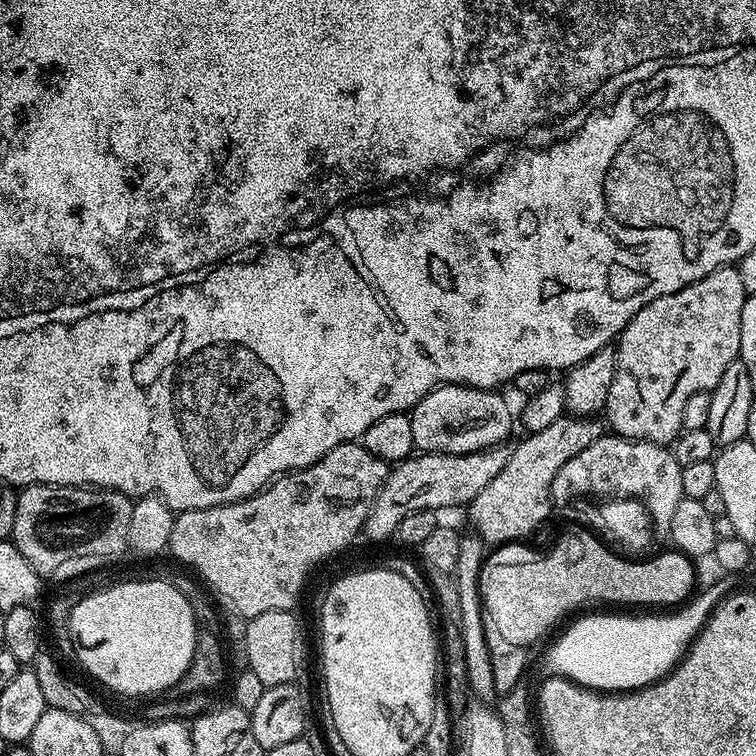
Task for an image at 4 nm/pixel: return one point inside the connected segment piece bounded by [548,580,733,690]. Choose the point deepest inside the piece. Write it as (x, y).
(598, 652)

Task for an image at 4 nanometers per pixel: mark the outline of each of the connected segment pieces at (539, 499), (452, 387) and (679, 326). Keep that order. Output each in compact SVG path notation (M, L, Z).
M565 414L558 418L558 422L546 426L546 430L538 430L525 435L523 437L525 440L517 446L516 452L514 448L509 455L502 474L498 474L498 478L493 478L491 482L487 483L482 492L473 498L471 504L467 505L468 520L472 523L471 531L488 546L503 546L509 542L523 541L523 536L530 535L554 511L552 502L554 474L558 474L558 470L562 470L562 466L566 466L566 462L570 462L570 458L574 458L574 454L586 450L586 446L590 446L590 442L605 435L605 432L605 425L599 419Z
M441 384L430 390L410 409L416 448L424 454L470 454L503 445L512 432L514 412L500 394L490 388L468 388L465 384Z
M729 266L714 270L698 282L674 294L654 298L654 302L642 306L642 310L638 310L638 314L630 318L614 344L614 382L610 382L610 394L606 394L602 413L607 427L615 435L624 436L627 440L671 445L684 427L682 410L686 410L686 401L690 399L690 394L711 392L718 386L726 368L738 360L742 338L742 306L745 299L742 277L735 266Z

